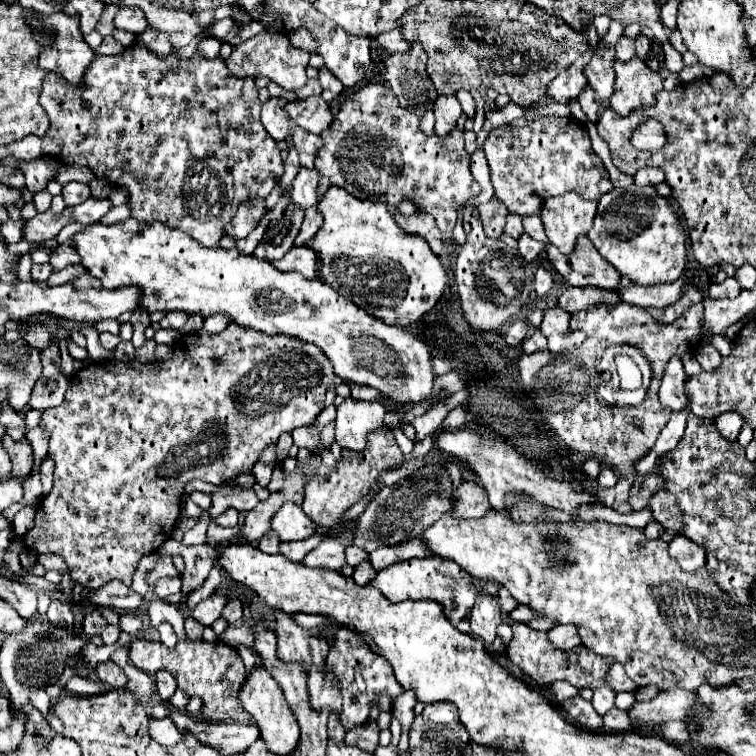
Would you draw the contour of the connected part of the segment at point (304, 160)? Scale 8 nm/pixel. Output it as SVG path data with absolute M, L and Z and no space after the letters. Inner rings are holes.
M294 128L294 132L292 132L292 146L300 154L300 166L314 168L314 158L318 156L320 148L324 146L324 142L322 142L322 136L306 134L306 130Z

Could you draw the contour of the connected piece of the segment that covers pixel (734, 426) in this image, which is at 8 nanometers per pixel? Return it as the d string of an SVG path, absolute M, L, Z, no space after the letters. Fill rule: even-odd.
M724 412L724 414L720 414L720 416L714 416L712 422L714 422L718 434L720 434L722 438L730 440L730 442L736 442L736 436L738 436L742 424L744 424L744 422L740 420L740 416L738 416L738 414L732 414L732 412Z

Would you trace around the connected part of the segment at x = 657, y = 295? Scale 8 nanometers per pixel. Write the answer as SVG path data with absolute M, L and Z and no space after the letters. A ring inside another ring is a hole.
M680 276L672 284L658 284L658 286L634 286L628 278L622 278L622 284L618 288L618 294L624 302L640 306L640 308L666 308L684 294L684 290L690 286L690 282Z

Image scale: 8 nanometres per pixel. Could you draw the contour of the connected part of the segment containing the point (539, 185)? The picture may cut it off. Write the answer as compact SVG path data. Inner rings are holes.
M544 116L536 120L518 118L490 132L484 142L484 154L490 166L490 178L496 198L518 216L540 216L544 198L566 192L578 192L584 200L598 200L610 192L612 180L608 178L602 158L590 146L588 130L574 118Z

